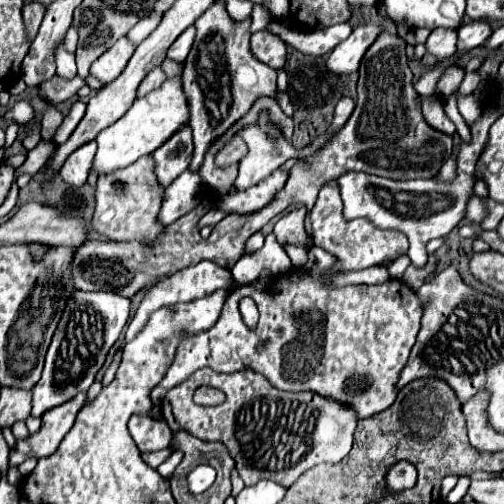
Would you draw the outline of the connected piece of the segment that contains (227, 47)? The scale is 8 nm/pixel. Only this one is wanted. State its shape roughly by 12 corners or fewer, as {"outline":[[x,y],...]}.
{"outline":[[221,2],[195,20],[183,70],[195,144],[209,146],[277,72],[251,56],[249,24]]}

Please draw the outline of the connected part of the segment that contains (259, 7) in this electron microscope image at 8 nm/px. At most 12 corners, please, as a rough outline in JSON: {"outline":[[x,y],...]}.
{"outline":[[254,4],[251,34],[274,20],[262,4]]}

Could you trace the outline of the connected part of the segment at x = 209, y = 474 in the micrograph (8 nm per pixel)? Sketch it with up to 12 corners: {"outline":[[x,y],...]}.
{"outline":[[211,466],[189,472],[189,492],[201,494],[215,482]]}

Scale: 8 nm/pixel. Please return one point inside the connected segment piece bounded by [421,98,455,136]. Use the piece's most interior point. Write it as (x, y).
(433, 112)

